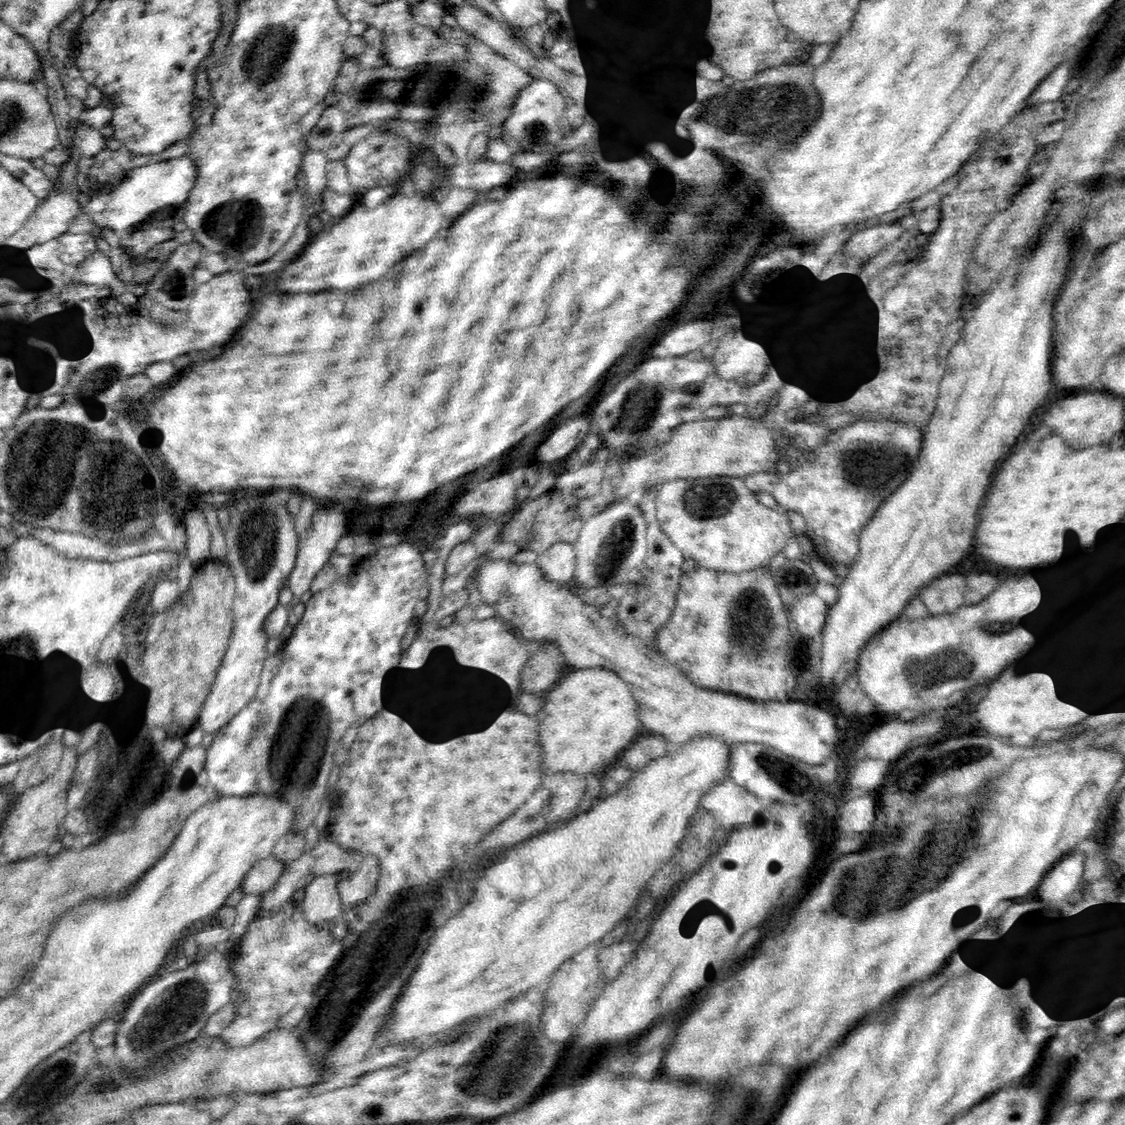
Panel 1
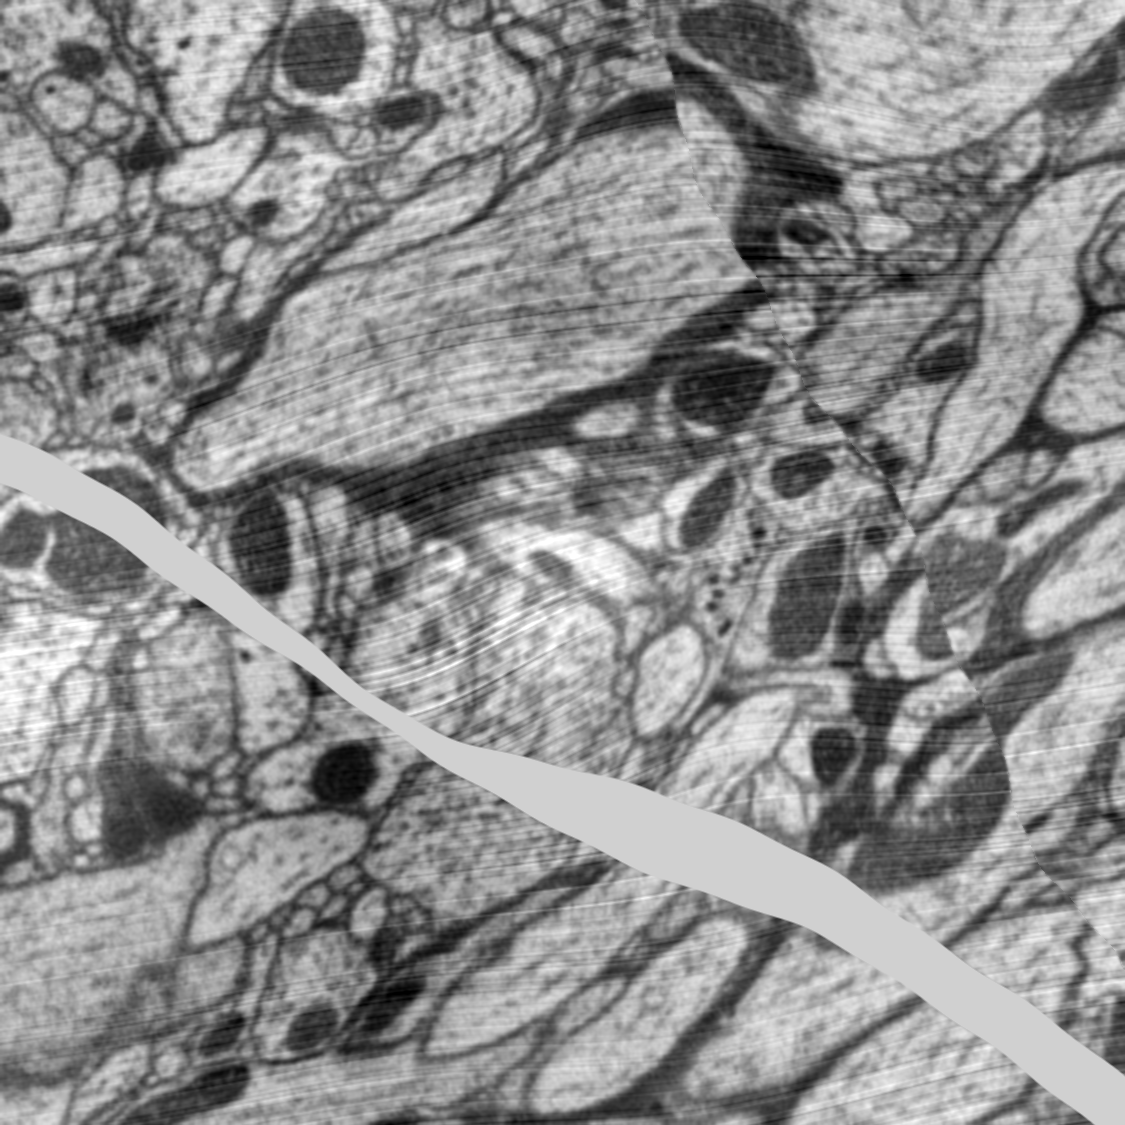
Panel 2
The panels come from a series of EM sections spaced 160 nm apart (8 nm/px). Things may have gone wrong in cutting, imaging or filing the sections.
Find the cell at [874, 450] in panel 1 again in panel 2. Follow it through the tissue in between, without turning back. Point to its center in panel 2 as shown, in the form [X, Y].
[905, 418]

